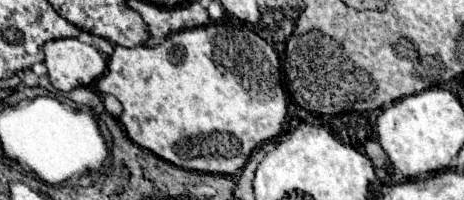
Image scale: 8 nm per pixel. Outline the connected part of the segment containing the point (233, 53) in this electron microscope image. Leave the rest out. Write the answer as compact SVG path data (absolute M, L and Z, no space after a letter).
M210 23L208 27L196 27L196 29L172 33L170 37L164 39L164 43L160 43L156 47L126 49L126 47L116 45L116 49L110 55L110 61L108 61L108 71L98 79L98 89L102 93L114 95L122 103L124 111L120 115L120 123L124 125L124 131L128 133L128 137L134 143L138 143L140 147L152 151L154 155L158 155L160 159L164 159L164 161L168 161L176 167L202 171L202 173L236 175L244 167L246 159L250 157L252 149L258 143L279 135L284 117L286 117L286 97L284 97L284 91L280 87L280 63L278 63L278 55L274 53L274 49L262 37L258 37L254 31L250 31L246 27L224 27L222 23Z

